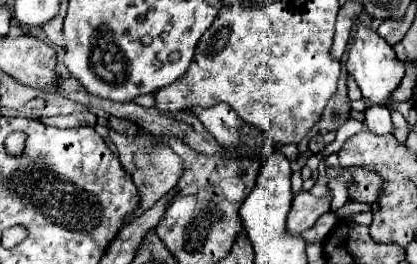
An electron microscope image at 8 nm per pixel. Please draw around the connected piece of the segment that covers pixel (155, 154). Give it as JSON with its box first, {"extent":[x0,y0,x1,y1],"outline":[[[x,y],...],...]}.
{"extent":[109,128,183,220],"outline":[[[109,128],[109,140],[115,144],[123,168],[127,172],[131,172],[131,178],[141,194],[141,204],[131,214],[131,220],[135,220],[145,210],[149,210],[163,194],[167,194],[171,188],[175,188],[179,176],[183,174],[183,160],[179,160],[179,156],[175,156],[175,152],[171,152],[171,148],[167,148],[167,144],[159,144],[159,140],[151,134],[125,136],[125,134],[119,134],[113,128]]]}

